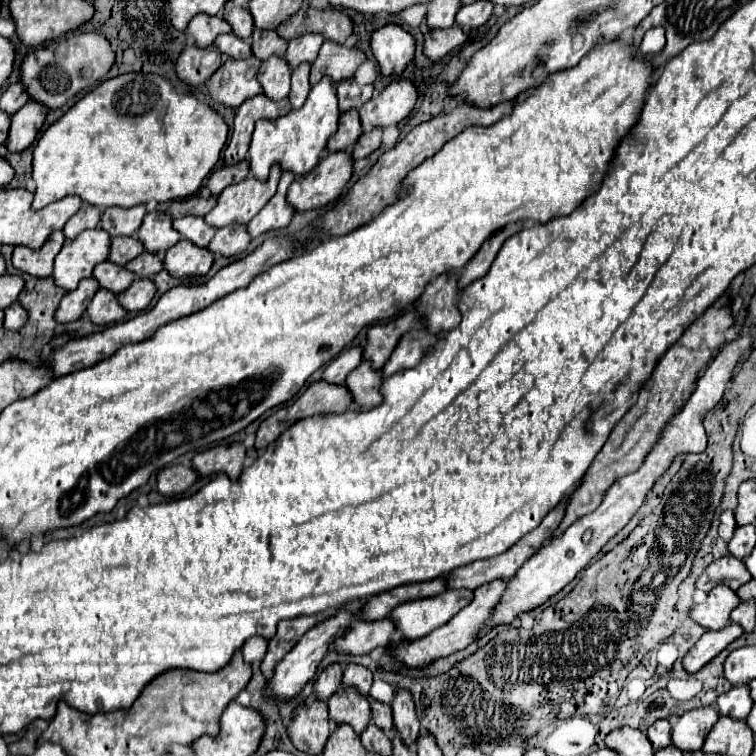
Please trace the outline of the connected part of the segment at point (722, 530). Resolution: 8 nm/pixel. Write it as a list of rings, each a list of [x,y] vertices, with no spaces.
[[[724,511],[720,515],[720,527],[718,527],[718,533],[722,535],[724,541],[730,541],[734,531],[736,531],[736,519],[734,519],[734,511]]]

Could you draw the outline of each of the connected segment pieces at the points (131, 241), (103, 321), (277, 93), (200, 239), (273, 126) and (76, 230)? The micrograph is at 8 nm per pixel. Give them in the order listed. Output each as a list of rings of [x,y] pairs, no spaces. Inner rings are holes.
[[[112,237],[108,259],[118,265],[126,265],[140,253],[144,253],[144,245],[140,243],[138,237]]]
[[[98,289],[90,307],[88,307],[88,315],[92,319],[92,323],[106,327],[106,325],[114,325],[118,321],[122,321],[126,317],[126,309],[118,303],[116,293],[106,291],[106,289]]]
[[[272,55],[270,59],[262,61],[258,69],[258,81],[268,97],[282,99],[290,91],[290,73],[292,69],[286,63],[286,59]]]
[[[186,215],[180,219],[174,219],[174,229],[178,229],[184,239],[190,239],[198,247],[206,247],[216,233],[216,227],[208,225],[204,221],[204,217],[196,217],[196,215]]]
[[[326,75],[316,85],[312,85],[310,95],[300,109],[292,109],[288,115],[278,119],[260,119],[256,123],[248,151],[248,161],[254,177],[266,179],[274,163],[280,163],[282,171],[292,171],[296,175],[312,171],[318,165],[328,139],[338,131],[338,119],[340,119],[340,109],[338,109],[336,89],[330,77]]]
[[[82,203],[80,211],[76,215],[72,215],[72,219],[64,225],[64,235],[66,235],[66,239],[74,239],[82,231],[98,227],[98,223],[100,223],[100,209],[90,203]]]

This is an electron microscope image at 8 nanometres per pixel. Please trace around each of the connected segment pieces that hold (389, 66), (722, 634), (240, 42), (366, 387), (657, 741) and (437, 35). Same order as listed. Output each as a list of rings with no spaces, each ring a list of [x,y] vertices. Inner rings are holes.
[[[388,23],[372,33],[372,53],[378,59],[382,75],[400,75],[406,69],[406,65],[414,59],[414,51],[416,51],[416,39],[400,25]]]
[[[730,623],[726,629],[718,629],[718,631],[706,631],[698,643],[688,651],[688,655],[684,657],[684,669],[688,673],[696,673],[698,669],[702,669],[708,661],[712,661],[722,649],[726,649],[734,639],[738,639],[742,635],[742,627],[738,627],[738,623]]]
[[[232,31],[218,35],[218,39],[216,39],[214,43],[216,43],[216,47],[218,47],[222,53],[226,53],[228,57],[234,57],[234,59],[248,59],[248,57],[252,57],[252,47],[250,47],[250,43],[246,43],[242,37],[234,35]]]
[[[364,361],[348,375],[346,385],[352,389],[354,403],[358,407],[370,409],[384,401],[384,395],[380,393],[382,381],[384,381],[382,371],[376,371],[370,361]]]
[[[658,719],[658,721],[654,721],[654,725],[650,725],[650,729],[648,729],[648,739],[652,741],[654,749],[662,749],[662,747],[670,745],[670,743],[672,743],[670,735],[672,735],[670,719]]]
[[[458,25],[446,29],[430,29],[424,35],[424,55],[430,61],[440,61],[444,55],[456,51],[468,41],[468,33]]]

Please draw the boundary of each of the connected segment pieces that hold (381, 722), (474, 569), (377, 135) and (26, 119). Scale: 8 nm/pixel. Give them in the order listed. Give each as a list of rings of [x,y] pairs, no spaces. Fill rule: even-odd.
[[[368,695],[368,699],[372,703],[372,713],[374,713],[376,725],[384,727],[384,731],[390,731],[392,729],[392,709],[386,703],[380,703],[380,701],[376,701],[376,705],[374,705],[372,695]]]
[[[568,495],[542,519],[542,523],[534,529],[534,531],[530,531],[530,533],[526,533],[518,543],[514,543],[508,551],[504,551],[504,553],[500,553],[500,555],[496,555],[496,557],[490,557],[490,559],[480,559],[480,561],[474,561],[474,563],[470,563],[470,565],[466,565],[466,567],[460,567],[460,569],[454,569],[450,575],[448,575],[448,587],[450,589],[458,589],[458,587],[468,587],[468,589],[476,589],[476,587],[480,587],[482,583],[490,583],[490,581],[494,581],[494,579],[500,579],[500,577],[506,577],[506,579],[510,579],[510,577],[514,577],[516,573],[518,573],[518,569],[524,565],[524,561],[528,561],[552,535],[554,535],[554,531],[560,527],[560,521],[564,519],[564,511],[566,511],[566,505],[568,505]]]
[[[370,129],[366,131],[354,145],[352,149],[352,155],[354,159],[362,159],[362,157],[368,157],[370,153],[374,153],[378,147],[382,145],[382,129]]]
[[[30,101],[26,103],[26,107],[22,107],[22,111],[16,111],[12,115],[12,127],[10,127],[10,135],[8,135],[8,149],[10,151],[22,151],[26,147],[30,147],[38,135],[38,131],[42,129],[44,121],[46,121],[48,109],[42,103]]]

